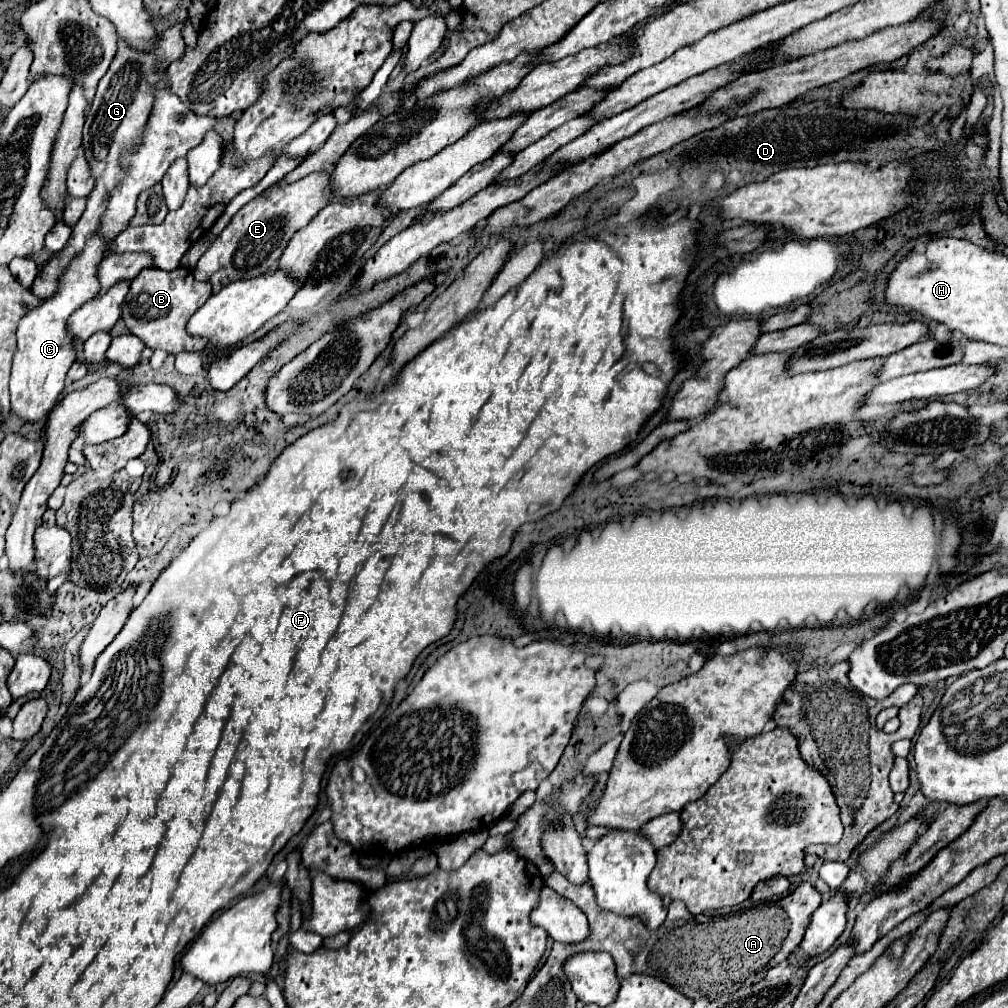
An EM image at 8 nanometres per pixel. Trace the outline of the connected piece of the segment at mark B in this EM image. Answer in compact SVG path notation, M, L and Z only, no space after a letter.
M178 267L174 271L150 269L142 271L130 287L128 299L122 305L122 319L130 333L140 337L152 349L164 349L172 355L180 351L202 351L208 343L206 337L192 337L186 331L186 323L194 311L198 311L204 301L212 295L210 283L200 283L194 279L190 269Z

